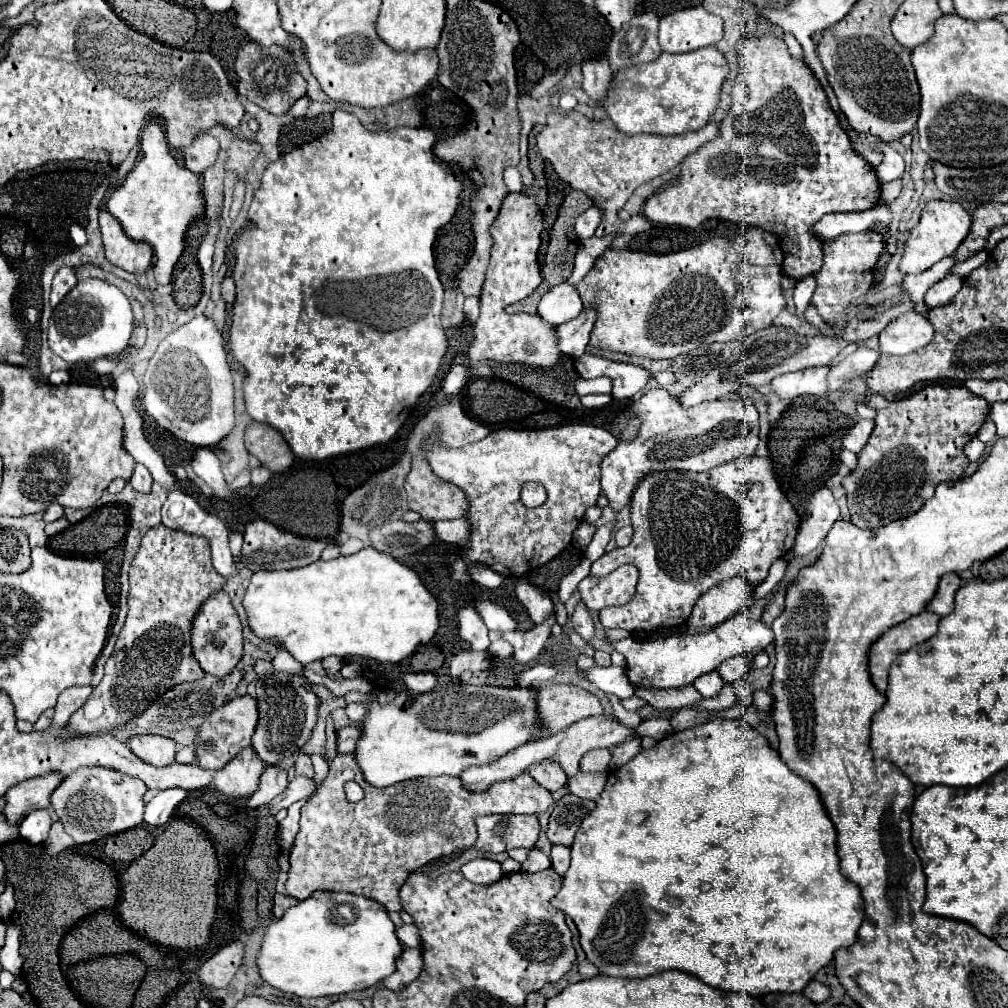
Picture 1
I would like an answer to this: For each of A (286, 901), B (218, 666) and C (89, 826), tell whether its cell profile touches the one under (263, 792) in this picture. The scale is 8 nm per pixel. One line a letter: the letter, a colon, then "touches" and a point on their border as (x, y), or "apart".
A: apart
B: apart
C: apart

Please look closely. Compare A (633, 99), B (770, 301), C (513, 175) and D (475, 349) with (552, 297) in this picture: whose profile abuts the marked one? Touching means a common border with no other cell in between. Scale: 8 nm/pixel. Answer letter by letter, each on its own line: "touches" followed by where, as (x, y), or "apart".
A: apart
B: touches (579, 294)
C: apart
D: touches (546, 321)

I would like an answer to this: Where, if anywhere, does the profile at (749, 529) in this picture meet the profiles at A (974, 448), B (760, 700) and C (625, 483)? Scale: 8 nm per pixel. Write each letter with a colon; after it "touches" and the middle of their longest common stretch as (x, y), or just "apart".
A: apart
B: apart
C: touches (685, 470)

